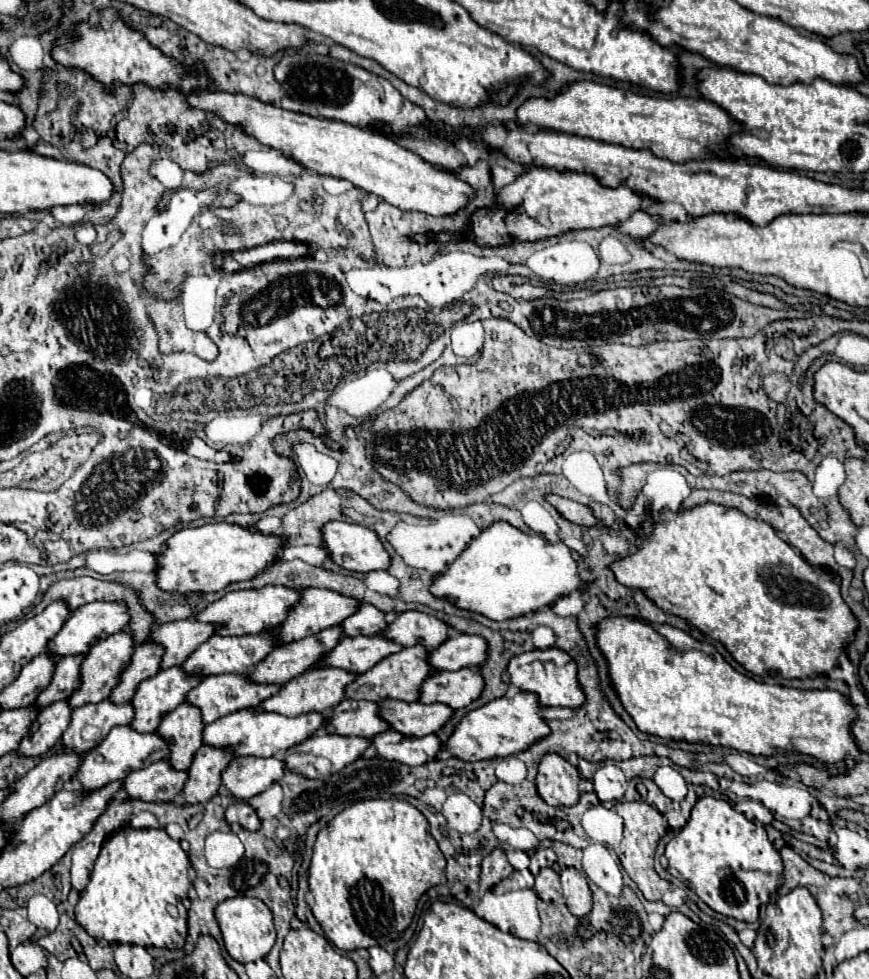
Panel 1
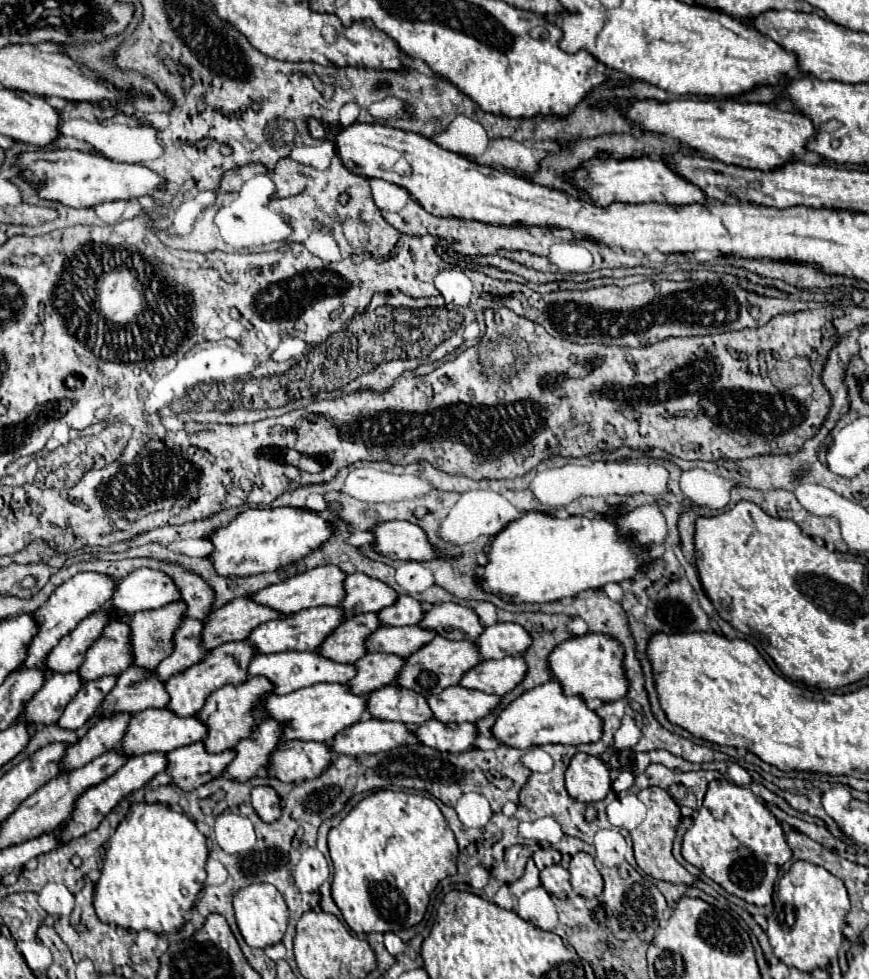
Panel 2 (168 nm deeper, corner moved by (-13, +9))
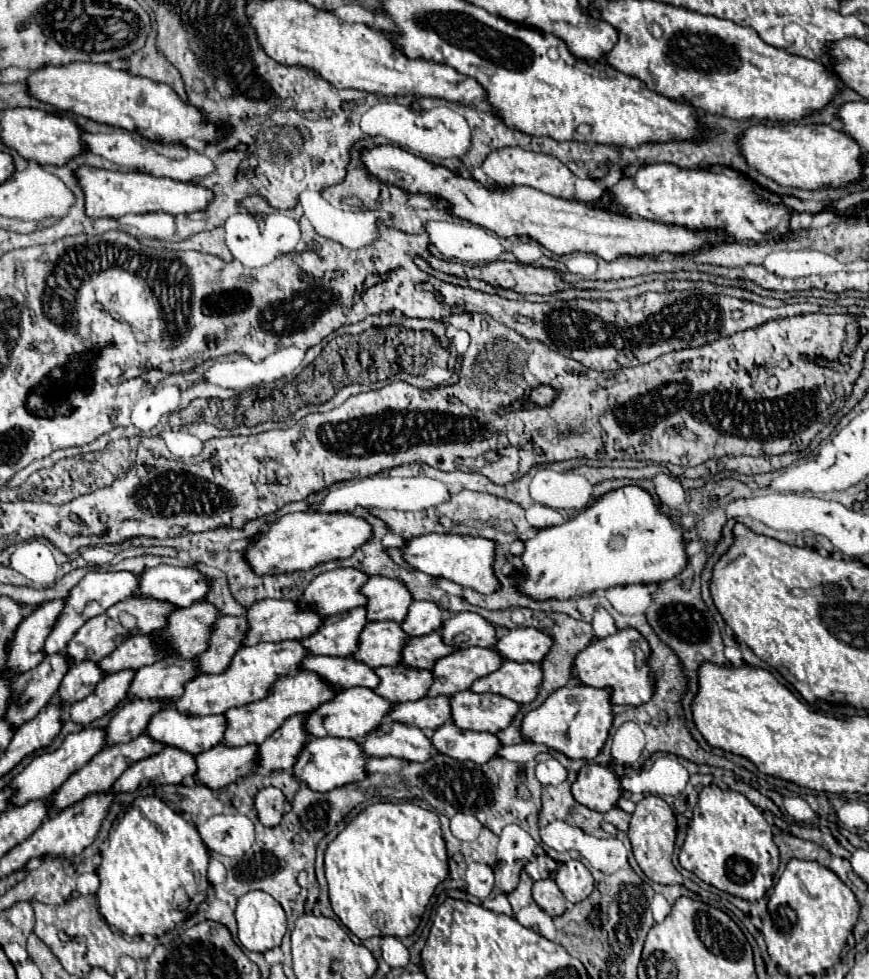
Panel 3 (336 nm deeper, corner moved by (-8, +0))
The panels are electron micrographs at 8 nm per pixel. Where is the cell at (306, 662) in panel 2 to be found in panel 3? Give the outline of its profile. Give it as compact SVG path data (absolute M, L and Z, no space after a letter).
M309 656L299 666L301 670L309 670L315 674L321 674L333 690L345 690L351 686L363 686L363 688L375 688L379 684L379 678L375 672L353 660L353 658L333 658L333 656Z

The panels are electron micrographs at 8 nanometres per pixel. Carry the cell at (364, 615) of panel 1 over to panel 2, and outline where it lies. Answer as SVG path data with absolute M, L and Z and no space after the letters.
M400 595L390 609L382 609L378 615L384 625L418 625L424 619L424 609L414 597Z

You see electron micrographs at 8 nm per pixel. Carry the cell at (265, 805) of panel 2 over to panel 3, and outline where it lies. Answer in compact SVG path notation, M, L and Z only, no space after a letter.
M273 786L261 788L259 794L255 796L255 810L263 826L269 826L269 828L277 826L281 822L283 808L285 808L285 796L281 790Z

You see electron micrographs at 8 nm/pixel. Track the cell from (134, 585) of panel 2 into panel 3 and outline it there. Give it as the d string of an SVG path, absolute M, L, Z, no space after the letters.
M157 566L149 568L139 576L139 586L135 594L143 598L157 598L159 602L173 602L173 606L191 606L203 598L209 582L199 570Z

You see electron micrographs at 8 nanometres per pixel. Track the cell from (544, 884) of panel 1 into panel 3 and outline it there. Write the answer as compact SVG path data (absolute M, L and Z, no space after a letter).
M539 880L533 884L533 900L549 914L559 916L565 912L565 896L555 880Z

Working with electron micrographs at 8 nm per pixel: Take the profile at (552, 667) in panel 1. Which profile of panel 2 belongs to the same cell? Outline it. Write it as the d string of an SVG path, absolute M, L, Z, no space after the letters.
M586 633L564 641L550 653L552 675L562 683L566 695L580 695L582 699L618 701L628 693L628 677L624 671L624 647L608 633Z

